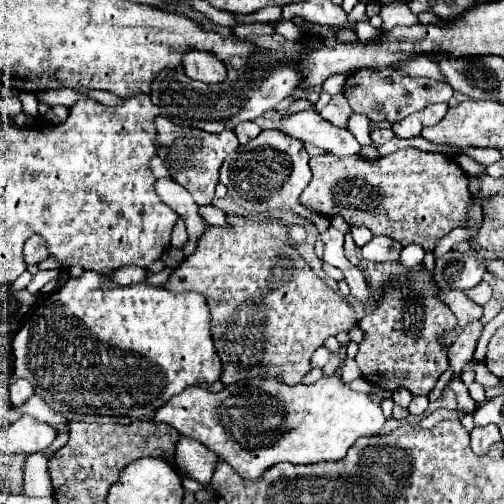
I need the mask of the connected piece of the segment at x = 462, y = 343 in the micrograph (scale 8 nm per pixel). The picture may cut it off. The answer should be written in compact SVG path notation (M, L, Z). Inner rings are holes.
M481 321L467 323L465 329L455 339L455 343L449 347L449 365L453 369L463 369L471 361L475 345L477 345L477 339L481 335L481 329L483 329Z

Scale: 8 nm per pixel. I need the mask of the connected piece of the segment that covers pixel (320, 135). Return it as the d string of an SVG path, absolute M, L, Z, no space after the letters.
M297 111L285 115L279 131L297 137L303 143L321 147L337 157L357 155L361 151L361 145L347 129L323 121L317 111Z

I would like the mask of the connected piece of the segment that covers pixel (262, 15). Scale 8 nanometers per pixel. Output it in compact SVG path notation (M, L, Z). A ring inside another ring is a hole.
M268 6L255 13L248 15L237 15L239 23L253 23L253 22L265 22L268 23L273 20L281 18L282 7L280 6Z

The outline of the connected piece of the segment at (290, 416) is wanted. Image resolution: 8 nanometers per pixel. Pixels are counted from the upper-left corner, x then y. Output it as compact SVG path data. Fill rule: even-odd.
M347 357L341 359L333 375L321 377L313 385L285 385L283 381L277 381L277 377L261 377L257 385L253 385L251 381L243 381L241 385L225 385L219 393L211 393L199 385L191 385L189 389L183 389L183 393L173 395L155 413L153 419L175 427L181 435L201 441L245 479L257 479L263 475L265 469L281 461L303 465L319 461L341 461L359 437L379 435L385 425L381 405L369 395L349 389L347 383L341 379L345 361Z

